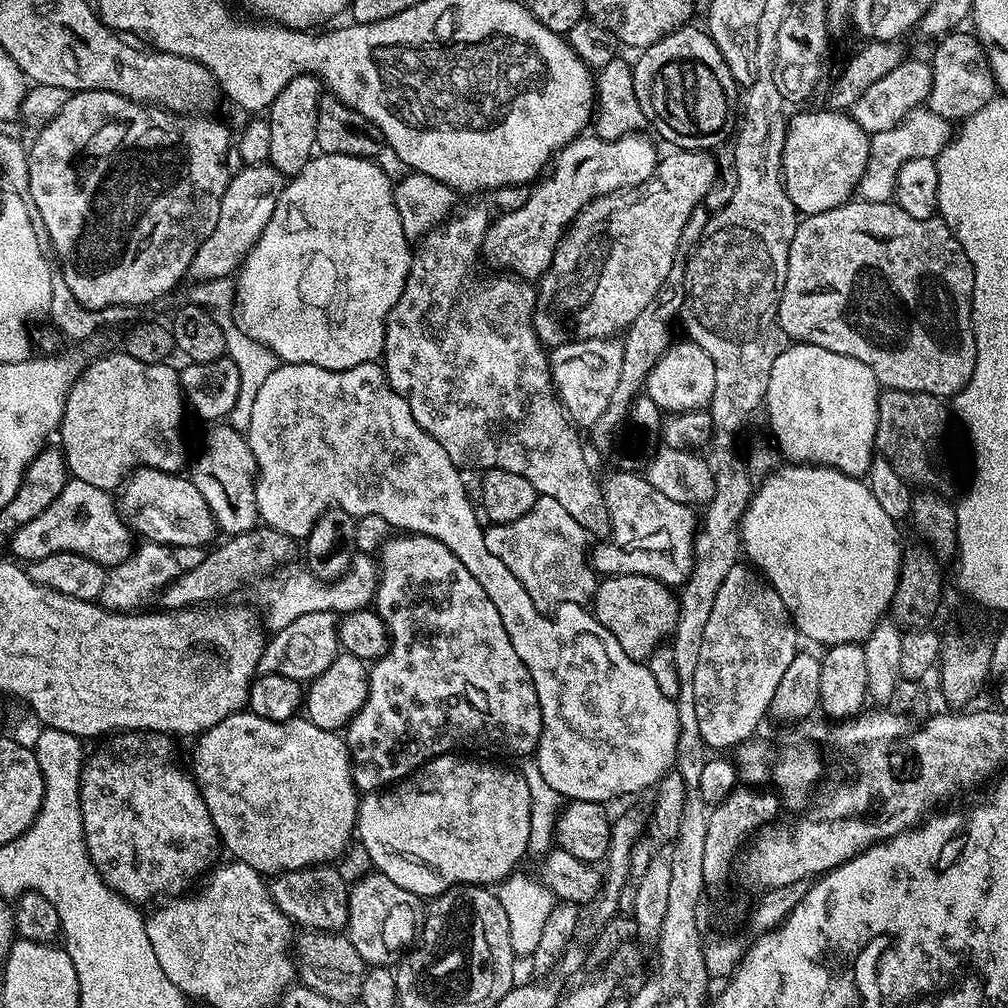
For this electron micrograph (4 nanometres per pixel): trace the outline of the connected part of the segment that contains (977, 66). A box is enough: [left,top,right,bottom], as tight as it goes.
[926,31,998,122]

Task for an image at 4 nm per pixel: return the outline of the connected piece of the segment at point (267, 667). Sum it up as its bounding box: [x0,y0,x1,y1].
[257,611,340,682]

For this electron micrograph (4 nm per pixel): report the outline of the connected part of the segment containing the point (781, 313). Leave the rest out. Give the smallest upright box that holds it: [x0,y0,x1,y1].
[776,202,976,398]

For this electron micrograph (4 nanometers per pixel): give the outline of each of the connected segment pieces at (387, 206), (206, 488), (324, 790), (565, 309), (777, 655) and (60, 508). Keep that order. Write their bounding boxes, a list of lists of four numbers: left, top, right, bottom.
[[235,154,413,372],[190,422,260,537],[191,710,361,874],[532,150,717,345],[694,567,798,750],[11,478,134,566]]

